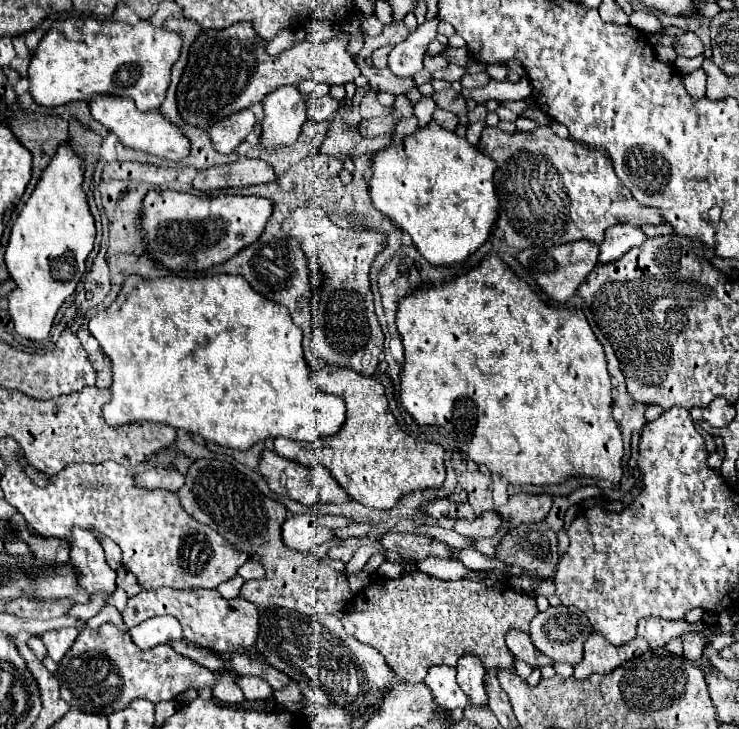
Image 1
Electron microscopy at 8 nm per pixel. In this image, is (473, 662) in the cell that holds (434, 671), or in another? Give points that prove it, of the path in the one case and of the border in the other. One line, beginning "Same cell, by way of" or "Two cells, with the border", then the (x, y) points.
Two cells, with the border (456, 667), (457, 684), (461, 687), (461, 690), (465, 692), (466, 697), (470, 698), (470, 705), (472, 705)

